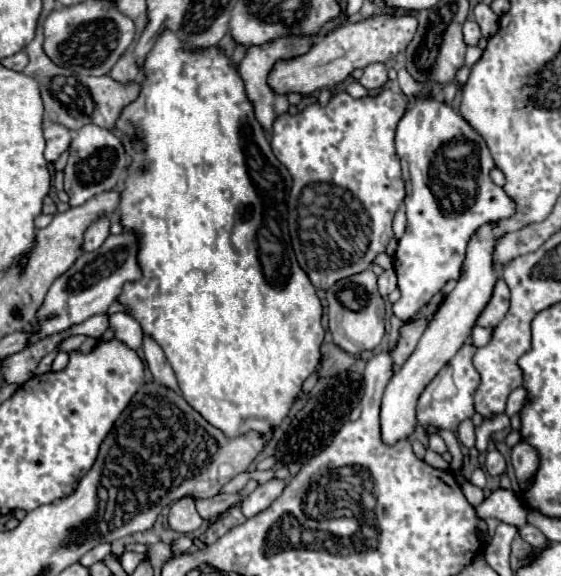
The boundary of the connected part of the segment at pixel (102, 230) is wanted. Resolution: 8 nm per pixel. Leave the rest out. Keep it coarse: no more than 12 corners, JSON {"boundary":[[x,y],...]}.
{"boundary":[[109,218],[87,228],[81,250],[97,250],[109,236]]}

